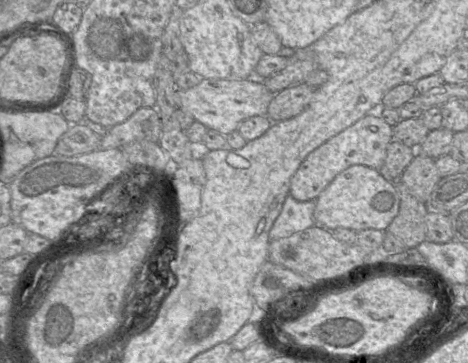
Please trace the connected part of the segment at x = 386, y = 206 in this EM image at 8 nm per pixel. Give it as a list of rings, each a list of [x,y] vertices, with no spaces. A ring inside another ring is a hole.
[[[352,165],[341,171],[316,198],[315,225],[325,229],[347,228],[387,230],[398,214],[400,198],[394,182],[386,180],[379,170]]]

